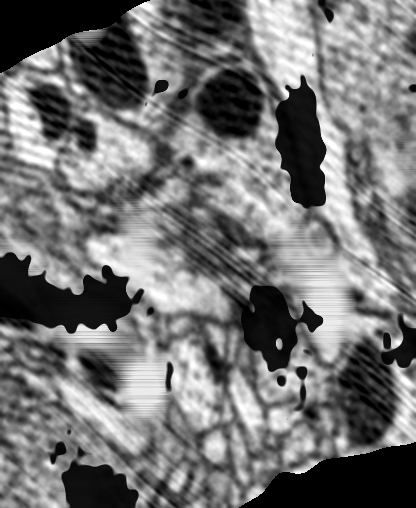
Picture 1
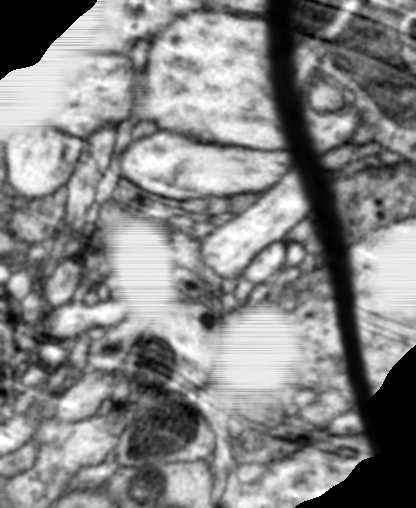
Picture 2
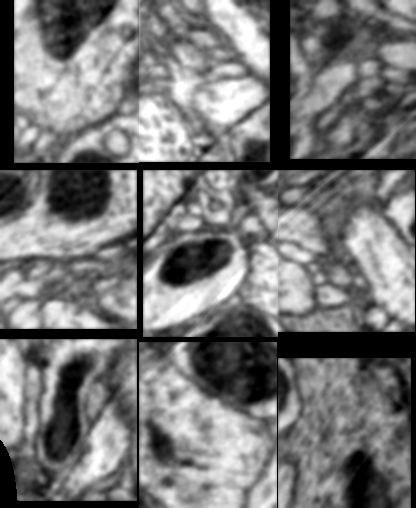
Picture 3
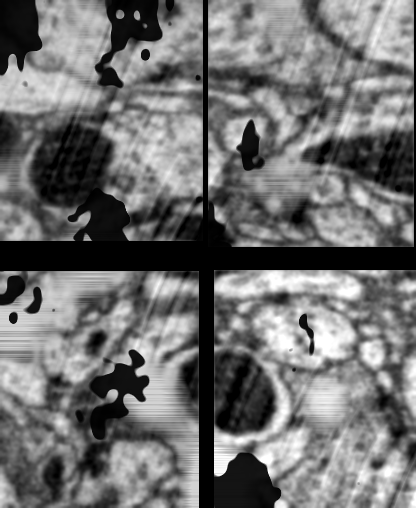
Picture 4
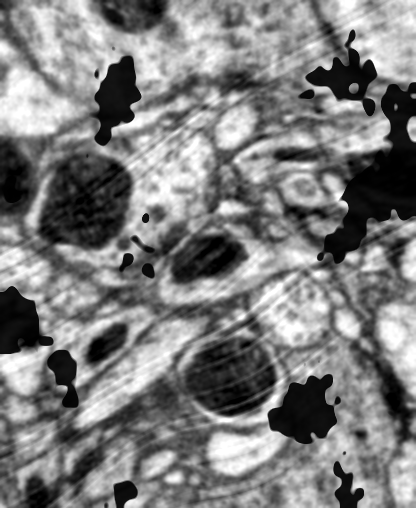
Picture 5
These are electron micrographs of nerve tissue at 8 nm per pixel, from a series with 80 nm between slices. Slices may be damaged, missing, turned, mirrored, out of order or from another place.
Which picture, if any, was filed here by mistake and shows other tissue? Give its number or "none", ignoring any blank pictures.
2

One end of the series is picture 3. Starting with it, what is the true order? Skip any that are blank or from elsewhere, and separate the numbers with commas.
3, 5, 4, 1

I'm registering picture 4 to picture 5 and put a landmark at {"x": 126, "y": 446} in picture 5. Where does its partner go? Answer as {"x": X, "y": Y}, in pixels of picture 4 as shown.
{"x": 128, "y": 459}

